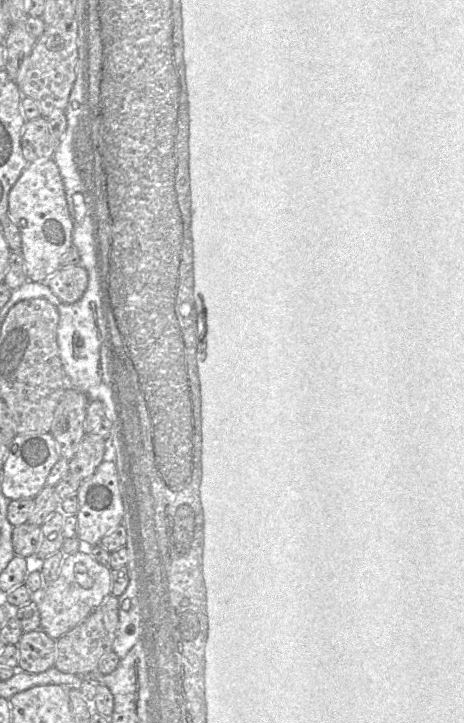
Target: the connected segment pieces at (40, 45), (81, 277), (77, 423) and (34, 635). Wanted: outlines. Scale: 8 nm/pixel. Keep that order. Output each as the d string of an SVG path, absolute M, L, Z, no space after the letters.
M61 16L48 25L37 38L31 54L20 64L13 79L23 96L35 100L40 117L56 117L66 111L69 95L76 79L78 62L77 22L74 17Z
M80 265L59 269L47 280L42 281L64 303L78 301L88 285L88 273Z
M67 387L59 401L50 432L61 458L71 459L82 442L89 402L89 397L74 387Z
M43 630L23 633L16 647L19 652L18 670L36 674L54 666L57 643Z

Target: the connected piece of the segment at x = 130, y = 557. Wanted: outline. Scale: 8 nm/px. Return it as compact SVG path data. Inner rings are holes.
M129 502L124 505L124 515L121 524L126 529L126 569L129 575L129 583L126 590L119 597L119 624L113 643L113 652L120 659L124 658L136 644L140 634L139 591Z

